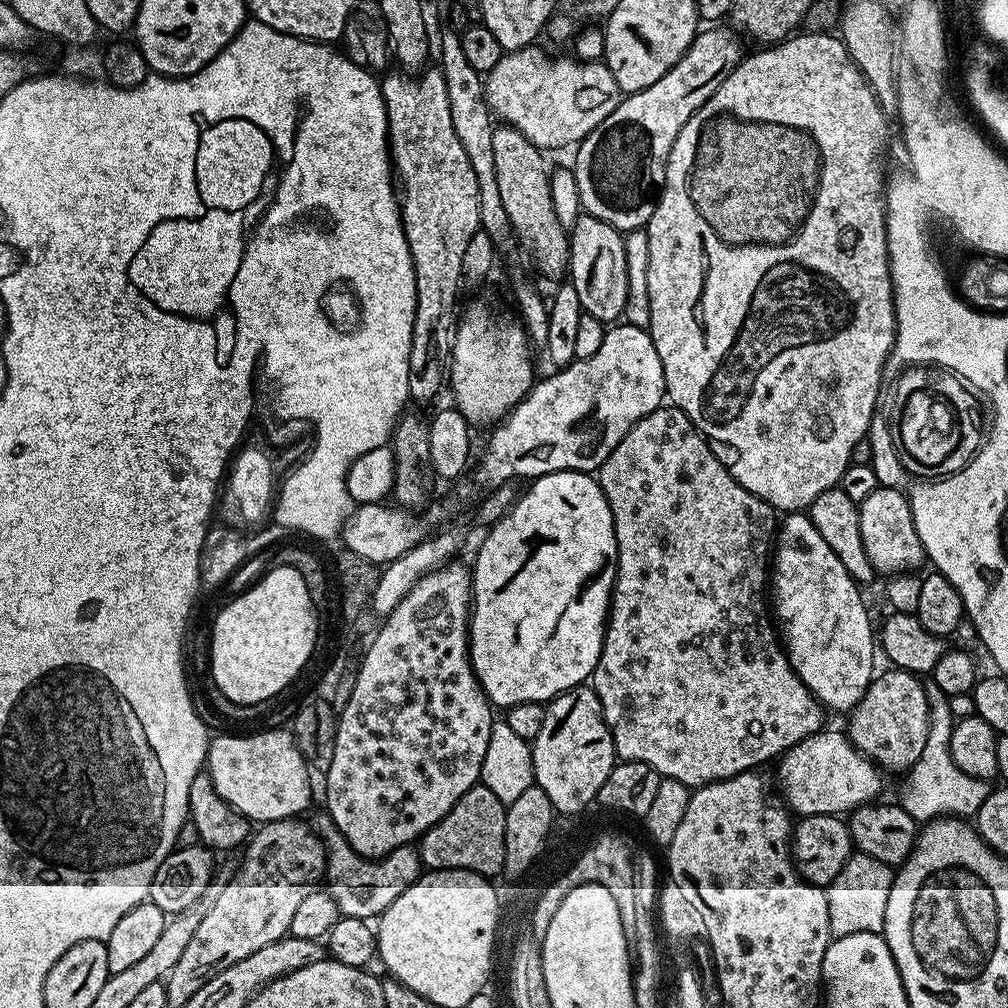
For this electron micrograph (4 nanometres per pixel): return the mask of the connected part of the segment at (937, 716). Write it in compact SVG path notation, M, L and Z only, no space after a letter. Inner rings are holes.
M935 686L927 689L928 737L922 758L907 773L908 781L900 792L898 803L917 822L931 822L937 818L972 818L988 796L989 785L985 781L972 779L955 765L948 750L954 717L948 705L949 697Z

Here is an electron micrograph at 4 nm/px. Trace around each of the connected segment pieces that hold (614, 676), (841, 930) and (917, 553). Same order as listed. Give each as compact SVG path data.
M675 406L655 408L650 414L646 414L646 418L639 420L632 431L626 434L626 438L622 438L622 442L614 446L610 458L606 458L606 462L598 470L598 479L614 522L616 585L612 588L612 602L604 629L604 648L591 674L590 686L602 702L602 714L606 726L612 732L617 757L621 761L642 762L662 778L677 780L690 790L695 790L706 784L729 780L731 776L759 769L759 764L772 759L775 761L807 736L821 731L825 727L825 709L790 666L788 654L778 639L778 632L770 619L770 608L766 603L770 549L778 532L778 516L773 508L762 498L750 494L750 490L746 490L730 475L727 466L712 453L711 443L692 424L692 419Z
M863 854L849 856L834 882L826 888L831 931L836 936L859 932L883 933L886 898L892 889L893 875L893 865L878 862L878 858L870 858Z
M878 486L874 494L870 494L870 498L862 501L858 507L862 546L866 550L866 558L870 558L877 573L915 573L916 567L925 563L924 547L918 538L918 530L914 530L912 508L908 504L907 495L901 489Z

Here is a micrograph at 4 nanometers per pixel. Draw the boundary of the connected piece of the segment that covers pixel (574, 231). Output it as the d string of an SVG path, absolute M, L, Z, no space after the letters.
M582 214L570 230L567 275L574 290L578 290L581 309L601 322L616 322L624 315L628 298L624 238L619 228L587 214Z

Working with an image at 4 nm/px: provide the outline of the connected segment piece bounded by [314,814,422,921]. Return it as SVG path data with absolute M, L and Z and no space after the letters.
M321 814L314 828L324 842L326 884L337 902L341 917L371 921L383 916L386 909L422 875L420 853L415 847L396 848L389 856L369 858L360 856L348 845L344 835L334 826L331 816Z

